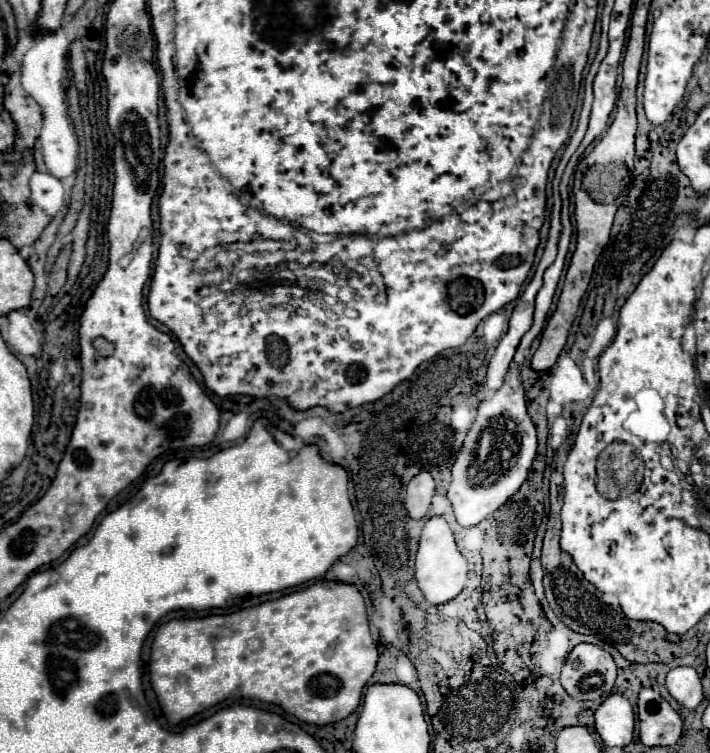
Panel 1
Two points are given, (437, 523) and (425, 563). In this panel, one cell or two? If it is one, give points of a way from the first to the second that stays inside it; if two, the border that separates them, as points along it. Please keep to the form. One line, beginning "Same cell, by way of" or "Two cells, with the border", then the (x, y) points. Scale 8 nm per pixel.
Same cell, by way of (437, 543)

